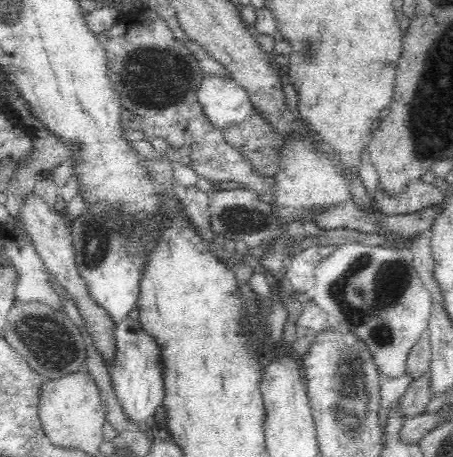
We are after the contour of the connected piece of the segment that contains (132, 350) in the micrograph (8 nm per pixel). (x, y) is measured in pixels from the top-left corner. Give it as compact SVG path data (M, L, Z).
M128 315L114 330L114 358L108 362L107 369L110 373L114 395L122 405L122 411L128 421L134 422L137 427L142 423L151 424L156 408L162 405L164 396L164 383L162 383L162 365L160 365L160 347L154 337L148 335L140 321Z

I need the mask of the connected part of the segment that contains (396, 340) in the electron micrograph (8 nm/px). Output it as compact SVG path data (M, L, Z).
M357 242L337 245L328 258L321 259L317 264L314 274L315 288L311 292L313 301L326 314L336 318L337 326L356 335L368 347L378 373L384 374L387 380L405 374L408 355L414 344L421 339L420 334L429 326L433 307L430 293L412 264L410 248L394 249Z

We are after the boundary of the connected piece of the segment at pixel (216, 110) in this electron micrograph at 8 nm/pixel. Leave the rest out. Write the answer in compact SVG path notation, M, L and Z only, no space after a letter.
M205 75L197 98L206 120L220 130L239 125L254 112L249 95L236 81L224 77Z

